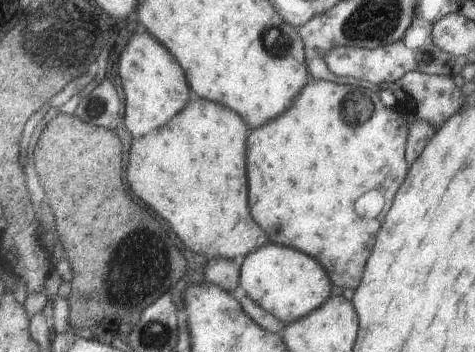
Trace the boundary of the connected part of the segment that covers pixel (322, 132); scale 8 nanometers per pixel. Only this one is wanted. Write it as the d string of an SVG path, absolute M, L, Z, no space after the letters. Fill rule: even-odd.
M325 80L307 82L283 114L259 128L253 128L247 136L245 168L251 218L265 230L269 242L315 258L332 285L357 289L381 220L389 210L393 194L405 181L408 170L404 158L407 132L408 124L404 121L402 110L398 107L385 108L377 93ZM369 190L377 190L384 199L383 209L373 220L359 218L355 212L355 200Z

